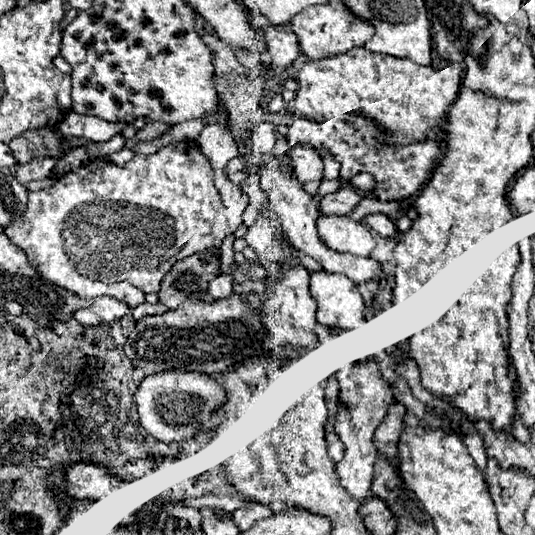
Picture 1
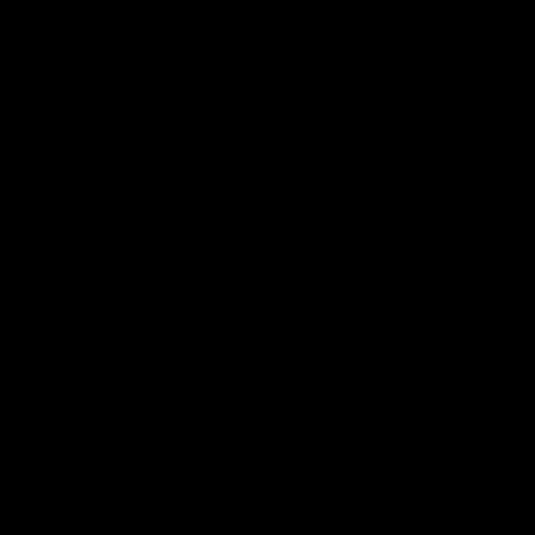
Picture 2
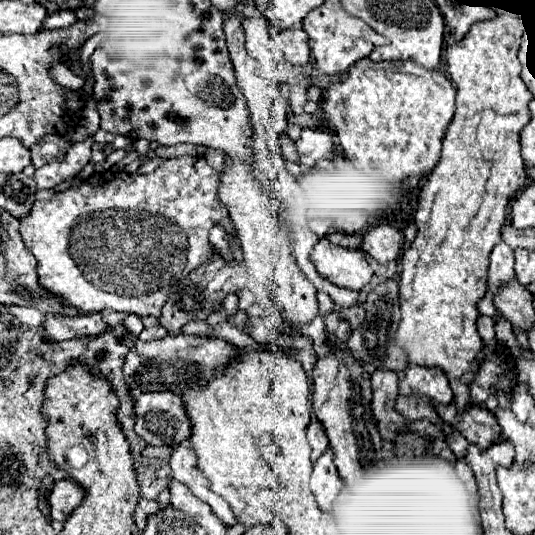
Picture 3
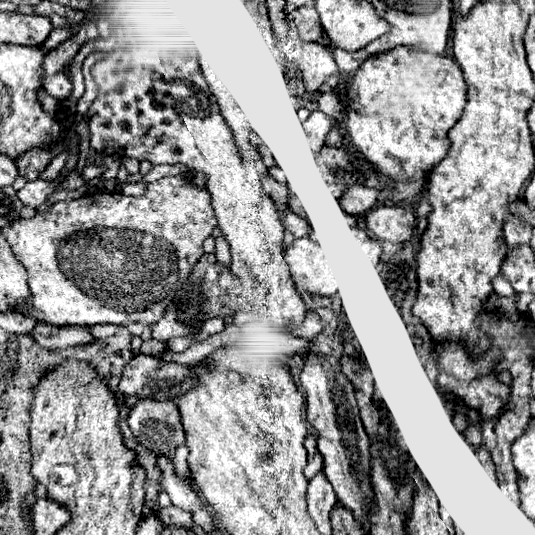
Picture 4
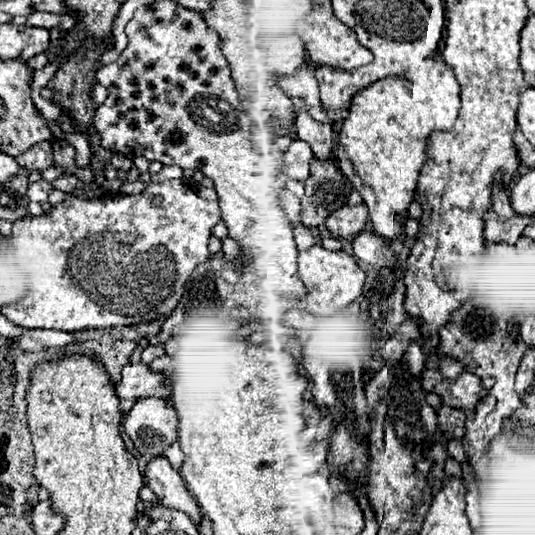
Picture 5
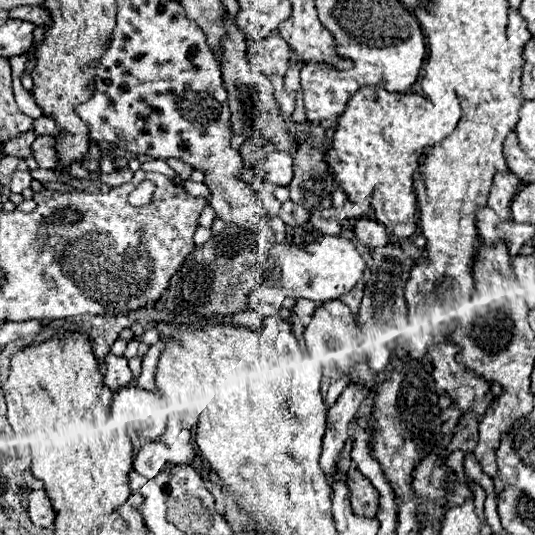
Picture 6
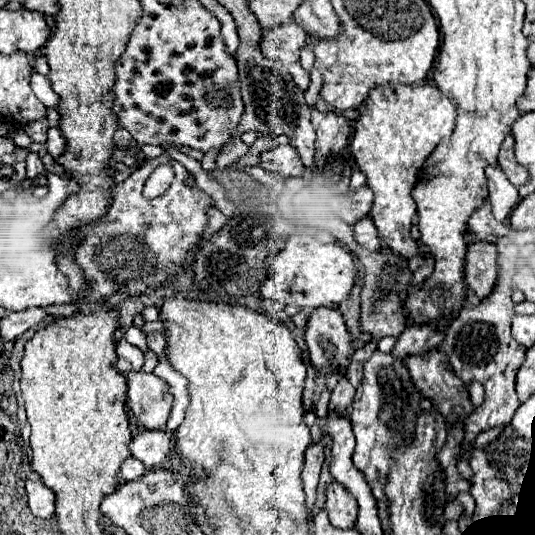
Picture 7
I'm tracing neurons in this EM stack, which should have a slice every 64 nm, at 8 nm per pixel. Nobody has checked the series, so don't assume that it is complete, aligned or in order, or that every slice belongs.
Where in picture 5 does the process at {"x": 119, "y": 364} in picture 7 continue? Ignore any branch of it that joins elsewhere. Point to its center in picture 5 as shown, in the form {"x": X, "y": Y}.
{"x": 138, "y": 381}

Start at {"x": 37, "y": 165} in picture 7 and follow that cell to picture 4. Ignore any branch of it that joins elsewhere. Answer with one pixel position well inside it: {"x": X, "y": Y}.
{"x": 35, "y": 193}

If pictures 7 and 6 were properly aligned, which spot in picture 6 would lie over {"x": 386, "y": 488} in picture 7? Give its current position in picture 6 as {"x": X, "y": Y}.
{"x": 402, "y": 477}

